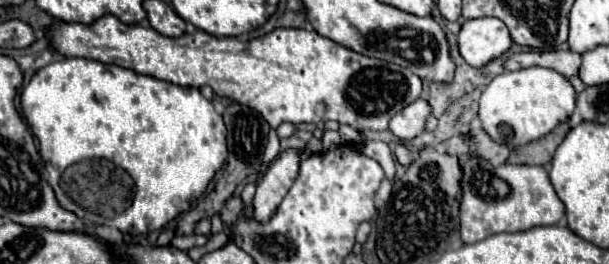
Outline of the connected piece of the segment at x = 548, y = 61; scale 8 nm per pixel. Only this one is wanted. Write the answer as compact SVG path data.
M553 50L553 51L534 51L521 52L521 54L513 54L507 62L505 68L507 70L521 70L521 68L529 68L529 66L543 66L543 68L551 68L559 74L563 74L565 78L571 78L575 74L579 74L579 66L581 66L581 54L571 50Z

